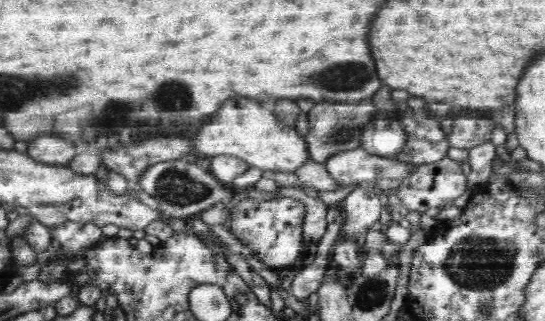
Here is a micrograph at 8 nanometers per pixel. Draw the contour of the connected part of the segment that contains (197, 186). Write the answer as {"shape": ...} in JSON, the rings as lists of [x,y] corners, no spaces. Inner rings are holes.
{"shape":[[[184,159],[168,160],[150,166],[138,182],[137,188],[149,194],[159,204],[161,218],[154,220],[146,226],[146,234],[157,236],[161,244],[175,234],[169,221],[186,219],[199,212],[204,212],[216,207],[218,202],[225,205],[232,201],[235,191],[229,186],[223,185],[208,170],[204,171],[195,163],[188,163]]]}

